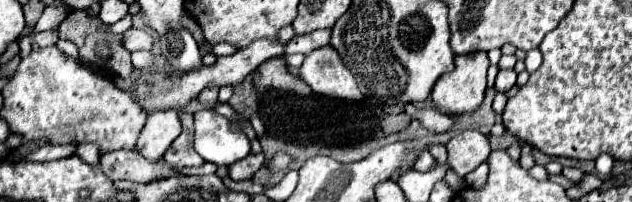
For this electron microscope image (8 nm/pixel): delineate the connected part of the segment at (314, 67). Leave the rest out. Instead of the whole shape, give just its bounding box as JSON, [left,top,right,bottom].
[298,46,362,102]

